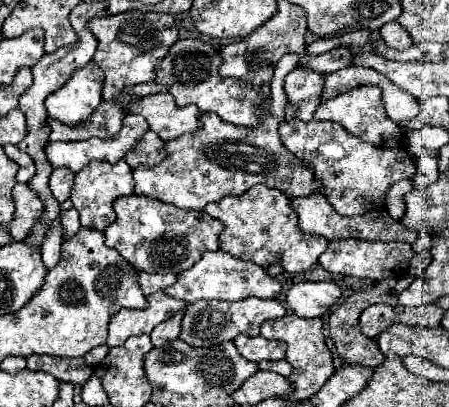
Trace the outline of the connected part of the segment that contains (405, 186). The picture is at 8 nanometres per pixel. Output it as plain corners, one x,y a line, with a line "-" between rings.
414,177
402,179
396,185
392,185
386,193
386,209
390,215
402,215
404,213
404,201
402,197
414,187

